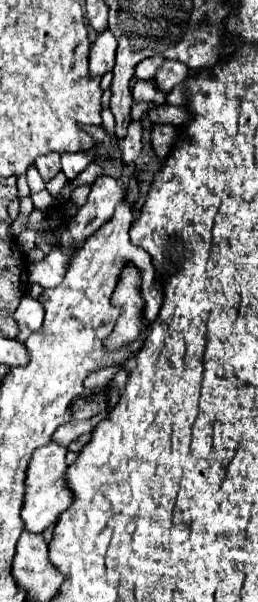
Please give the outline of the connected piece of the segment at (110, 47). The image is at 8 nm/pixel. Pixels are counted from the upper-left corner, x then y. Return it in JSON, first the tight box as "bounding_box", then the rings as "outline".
{"bounding_box":[90,30,116,78],"outline":[[[110,30],[102,32],[90,48],[90,74],[92,78],[102,78],[106,72],[114,68],[114,52],[116,52],[116,38]]]}

